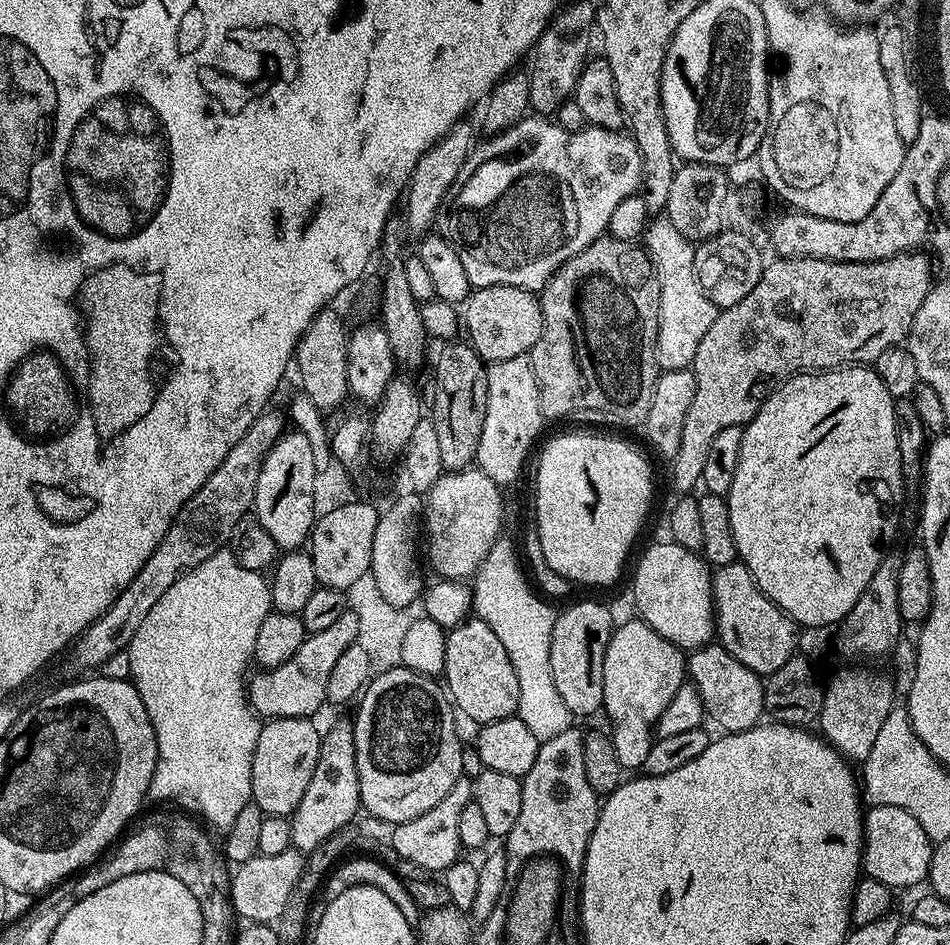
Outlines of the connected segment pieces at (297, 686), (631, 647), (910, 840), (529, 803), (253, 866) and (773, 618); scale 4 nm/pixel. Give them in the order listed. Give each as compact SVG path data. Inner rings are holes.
M349 610L330 626L330 630L311 633L305 639L304 645L282 666L269 668L267 671L257 671L257 676L247 681L246 691L248 702L253 712L261 718L305 718L315 717L320 707L325 707L328 698L328 683L330 670L338 663L338 658L346 654L346 650L357 643L359 622L355 614Z
M633 618L613 631L604 659L603 711L616 723L616 732L611 733L612 745L627 769L643 769L646 754L654 743L656 720L685 682L685 653L643 620Z
M872 806L863 813L864 858L862 872L867 879L877 880L887 888L912 888L928 879L934 841L927 836L912 813L898 806Z
M567 728L562 730L562 734L543 741L538 750L538 758L534 758L534 766L530 766L530 770L522 778L522 814L518 816L518 822L514 822L514 830L510 830L506 838L506 859L509 865L516 866L519 860L528 862L537 857L551 857L560 862L565 873L579 873L583 869L584 855L594 834L602 804L596 792L586 782L585 737L578 728Z
M290 847L282 854L255 856L239 865L230 876L230 899L233 913L244 922L276 922L284 915L284 907L298 886L299 876L305 868L305 853Z
M743 562L715 569L712 601L716 606L715 631L718 633L718 643L727 652L734 654L742 666L754 670L761 678L767 678L777 672L791 656L797 655L796 621L787 616L756 585L755 578Z

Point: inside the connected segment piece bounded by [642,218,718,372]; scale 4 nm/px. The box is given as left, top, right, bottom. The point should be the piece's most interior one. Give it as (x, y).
(685, 312)

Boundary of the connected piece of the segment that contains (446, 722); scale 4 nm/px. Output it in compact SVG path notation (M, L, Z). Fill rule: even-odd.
M399 666L373 675L358 700L360 709L354 719L354 739L360 803L367 815L394 825L410 822L426 814L426 810L434 810L434 806L438 806L438 802L442 802L442 798L446 798L446 794L450 794L452 787L465 775L463 756L466 748L460 745L453 709L439 708L427 683L429 681L423 675Z

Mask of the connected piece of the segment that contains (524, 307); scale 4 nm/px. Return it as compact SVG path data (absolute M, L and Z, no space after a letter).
M499 284L477 288L469 295L462 308L462 324L468 327L467 339L481 360L498 364L528 356L542 334L544 318L539 299L529 289Z

